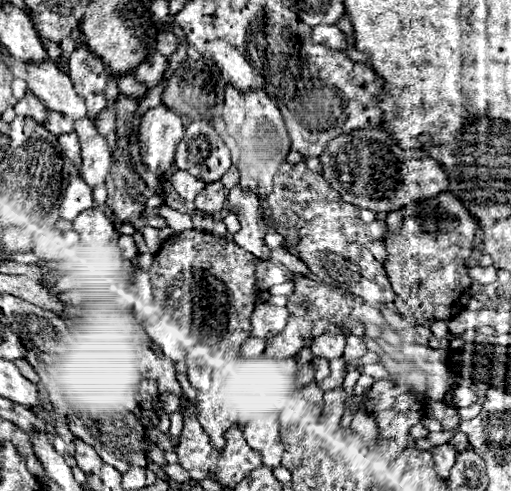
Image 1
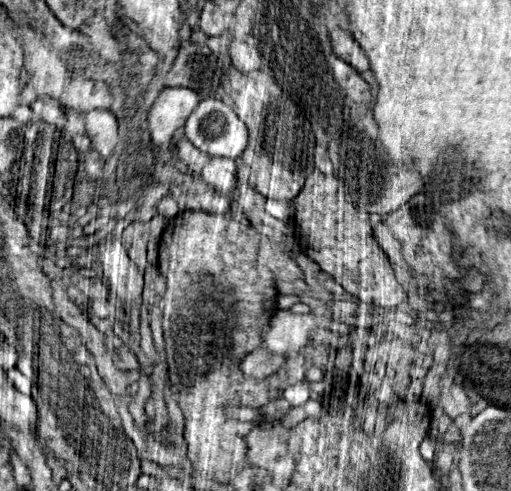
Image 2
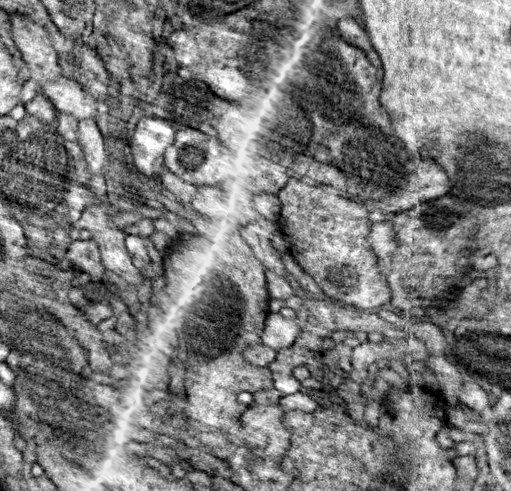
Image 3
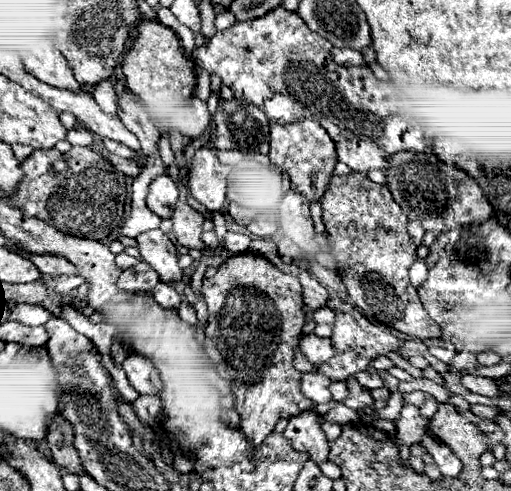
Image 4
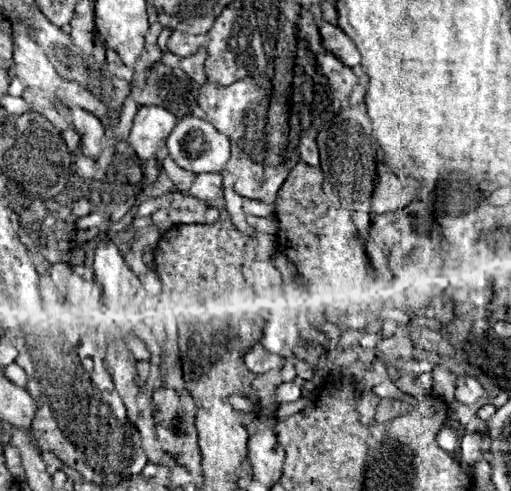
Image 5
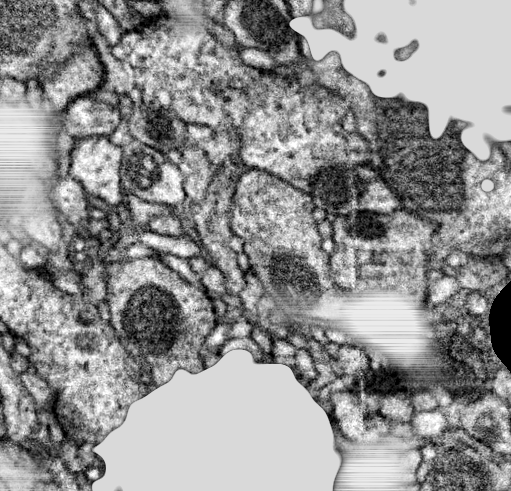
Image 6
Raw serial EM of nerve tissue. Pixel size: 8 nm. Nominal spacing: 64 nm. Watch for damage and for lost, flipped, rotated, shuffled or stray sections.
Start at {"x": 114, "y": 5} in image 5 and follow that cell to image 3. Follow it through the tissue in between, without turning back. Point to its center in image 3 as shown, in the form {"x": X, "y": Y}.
{"x": 134, "y": 24}

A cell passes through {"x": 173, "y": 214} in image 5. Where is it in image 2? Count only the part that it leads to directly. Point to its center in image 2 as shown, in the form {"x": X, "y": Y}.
{"x": 187, "y": 200}

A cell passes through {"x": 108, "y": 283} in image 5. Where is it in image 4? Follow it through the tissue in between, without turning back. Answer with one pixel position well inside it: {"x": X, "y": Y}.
{"x": 156, "y": 249}

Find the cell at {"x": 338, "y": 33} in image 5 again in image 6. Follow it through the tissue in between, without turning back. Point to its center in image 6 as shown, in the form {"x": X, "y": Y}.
{"x": 253, "y": 57}

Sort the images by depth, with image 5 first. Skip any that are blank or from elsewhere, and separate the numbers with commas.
5, 2, 3, 1, 4, 6

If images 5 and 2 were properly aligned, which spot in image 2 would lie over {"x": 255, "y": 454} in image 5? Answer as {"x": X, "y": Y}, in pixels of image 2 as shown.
{"x": 257, "y": 464}

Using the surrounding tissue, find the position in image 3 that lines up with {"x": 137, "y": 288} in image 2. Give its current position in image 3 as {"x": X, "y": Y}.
{"x": 145, "y": 293}

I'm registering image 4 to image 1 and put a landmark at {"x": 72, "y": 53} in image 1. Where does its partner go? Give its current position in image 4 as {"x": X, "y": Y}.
{"x": 112, "y": 88}

